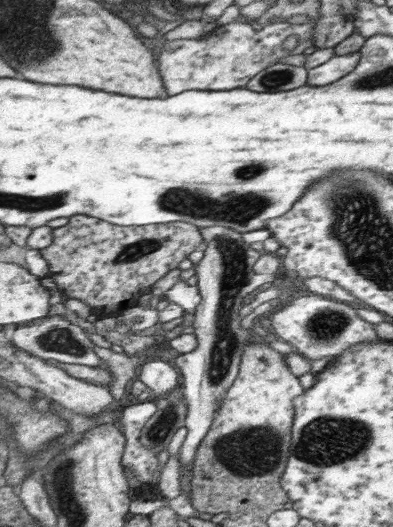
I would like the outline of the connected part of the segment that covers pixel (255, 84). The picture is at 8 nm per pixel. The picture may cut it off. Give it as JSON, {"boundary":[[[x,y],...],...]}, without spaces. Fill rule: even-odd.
{"boundary":[[[275,63],[264,68],[246,85],[252,92],[284,92],[307,85],[308,69]]]}

